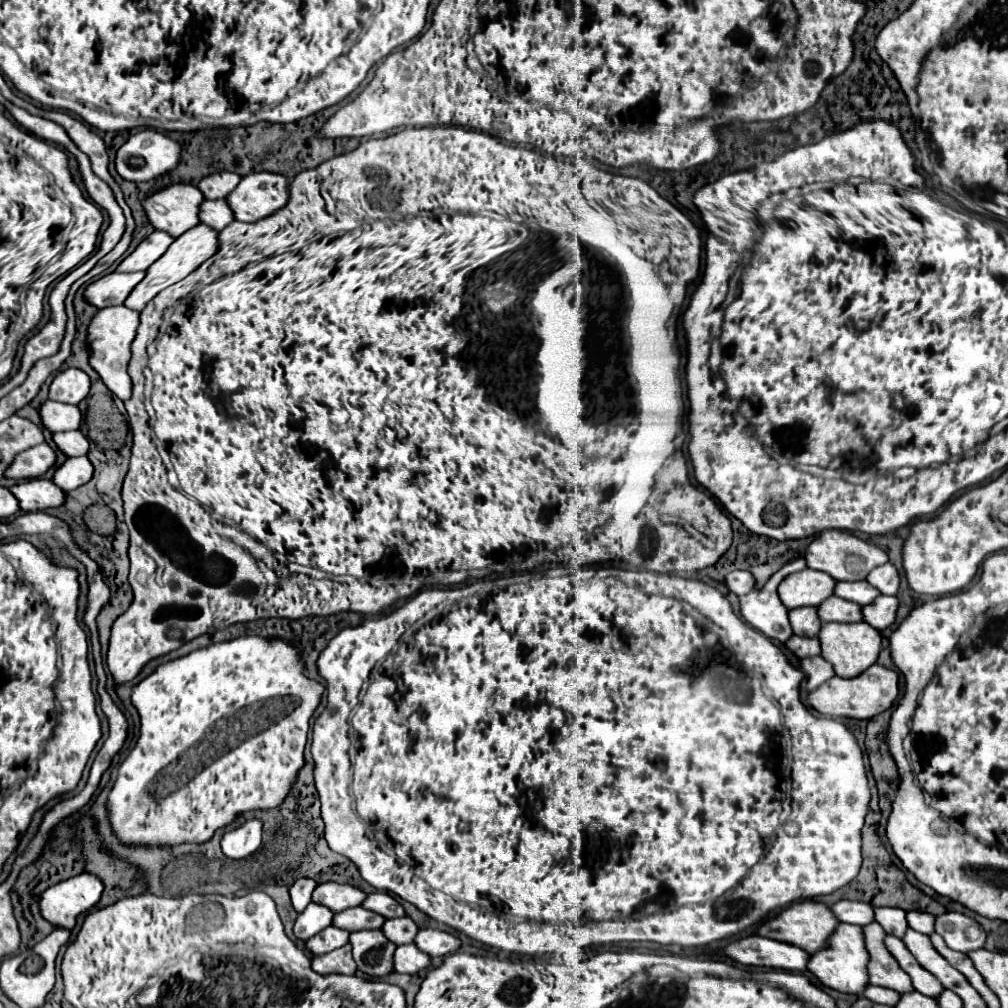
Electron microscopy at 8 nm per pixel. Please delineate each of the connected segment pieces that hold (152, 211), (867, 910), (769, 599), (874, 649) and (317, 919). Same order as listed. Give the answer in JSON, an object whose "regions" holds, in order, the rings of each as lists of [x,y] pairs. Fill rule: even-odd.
{"regions":[[[[174,183],[164,191],[148,197],[142,205],[148,213],[150,223],[170,233],[172,237],[180,237],[188,229],[200,225],[200,205],[204,201],[204,193],[196,185]]],[[[838,901],[834,907],[836,917],[840,917],[842,923],[852,923],[852,925],[868,925],[874,919],[874,905],[866,901]]],[[[796,559],[786,563],[778,573],[770,577],[770,581],[762,589],[754,589],[752,593],[740,597],[742,617],[766,637],[784,643],[792,635],[792,627],[788,621],[788,609],[778,597],[778,585],[784,577],[802,571],[806,567],[806,559]]],[[[866,621],[860,623],[824,623],[820,631],[820,645],[822,645],[822,657],[830,661],[836,669],[836,675],[840,677],[856,677],[864,673],[870,665],[876,663],[880,653],[882,637],[880,633],[868,625]]],[[[310,903],[296,919],[294,923],[294,935],[302,941],[308,941],[310,937],[314,937],[316,933],[320,933],[322,929],[326,929],[328,925],[332,925],[334,913],[318,903]]]]}

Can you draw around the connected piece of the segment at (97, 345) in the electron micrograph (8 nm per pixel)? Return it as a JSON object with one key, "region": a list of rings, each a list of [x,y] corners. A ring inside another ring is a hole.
{"region":[[[116,305],[108,309],[100,309],[90,327],[88,327],[88,351],[90,351],[90,365],[98,371],[106,387],[122,401],[128,401],[132,397],[132,381],[128,375],[128,363],[130,363],[130,347],[136,337],[136,327],[140,325],[140,313],[134,309],[128,309],[126,305]]]}

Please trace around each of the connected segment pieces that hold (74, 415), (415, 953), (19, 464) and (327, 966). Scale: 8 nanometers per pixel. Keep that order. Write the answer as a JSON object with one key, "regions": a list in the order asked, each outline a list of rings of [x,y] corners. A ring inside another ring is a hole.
{"regions":[[[[46,401],[40,409],[40,415],[42,415],[44,427],[50,429],[52,433],[78,429],[80,421],[82,421],[82,413],[76,405],[56,403],[56,401]]],[[[414,943],[400,945],[396,949],[396,973],[408,973],[414,975],[426,967],[430,967],[432,957],[428,953],[422,953]]],[[[40,443],[16,457],[16,463],[8,467],[10,479],[36,479],[42,477],[56,463],[56,451],[48,443]]],[[[344,945],[336,951],[318,955],[312,959],[312,969],[320,975],[328,973],[344,973],[344,975],[354,975],[356,973],[356,961],[352,959],[352,945]]]]}

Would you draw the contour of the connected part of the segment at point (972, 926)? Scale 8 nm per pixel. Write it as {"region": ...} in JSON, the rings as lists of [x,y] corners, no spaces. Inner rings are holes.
{"region":[[[948,911],[936,917],[936,933],[944,937],[948,947],[962,953],[980,949],[986,943],[986,933],[982,925],[976,919],[956,913],[956,911]]]}

